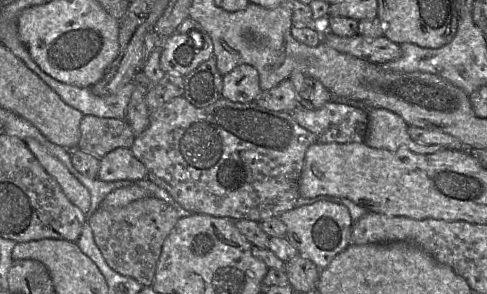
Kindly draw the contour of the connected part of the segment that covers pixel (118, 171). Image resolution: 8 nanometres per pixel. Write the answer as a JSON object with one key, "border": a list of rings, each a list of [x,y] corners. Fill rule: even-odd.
{"border":[[[117,148],[100,159],[98,178],[105,182],[137,181],[147,178],[147,170],[131,149]]]}

